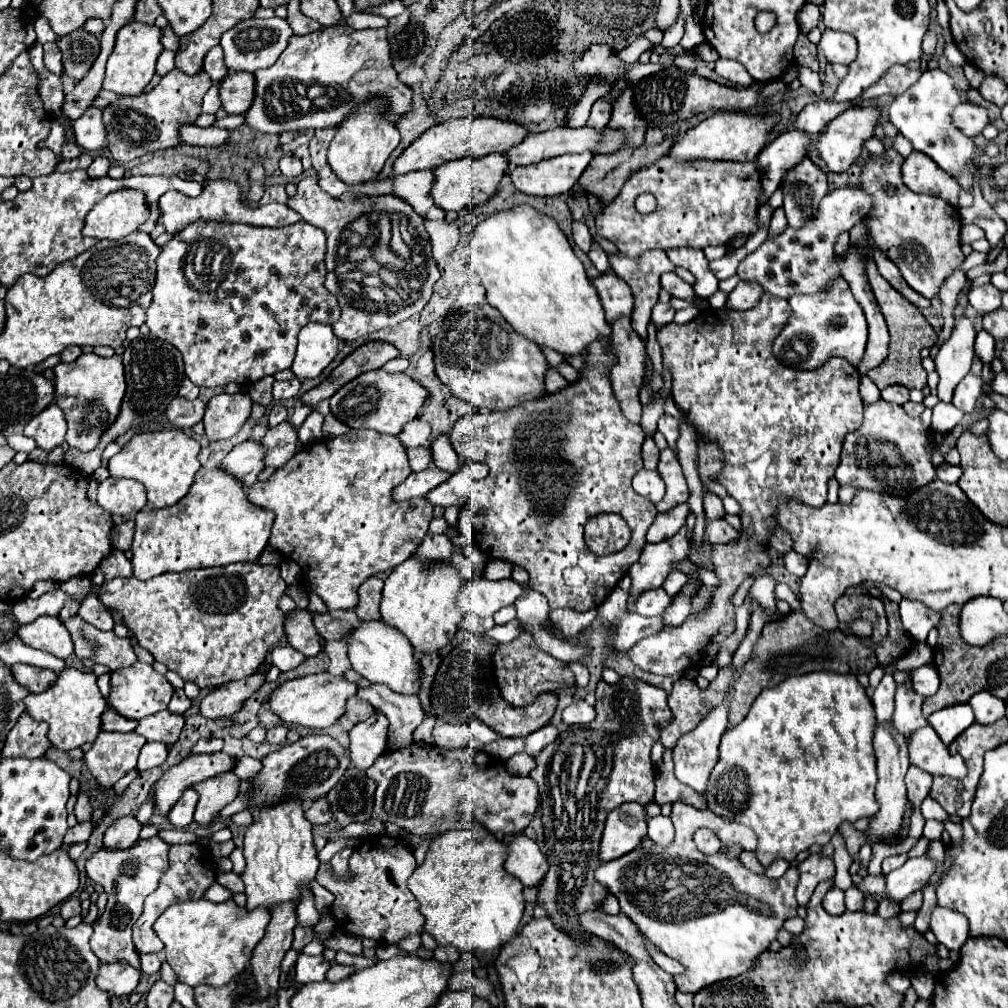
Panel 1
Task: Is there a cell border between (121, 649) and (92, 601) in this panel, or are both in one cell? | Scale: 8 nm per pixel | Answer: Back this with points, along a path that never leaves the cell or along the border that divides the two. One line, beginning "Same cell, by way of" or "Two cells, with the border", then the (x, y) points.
Two cells, with the border (78, 613), (80, 614), (81, 618), (85, 619), (85, 622), (90, 622), (91, 624), (93, 624), (93, 626), (99, 628), (99, 630), (113, 631)

